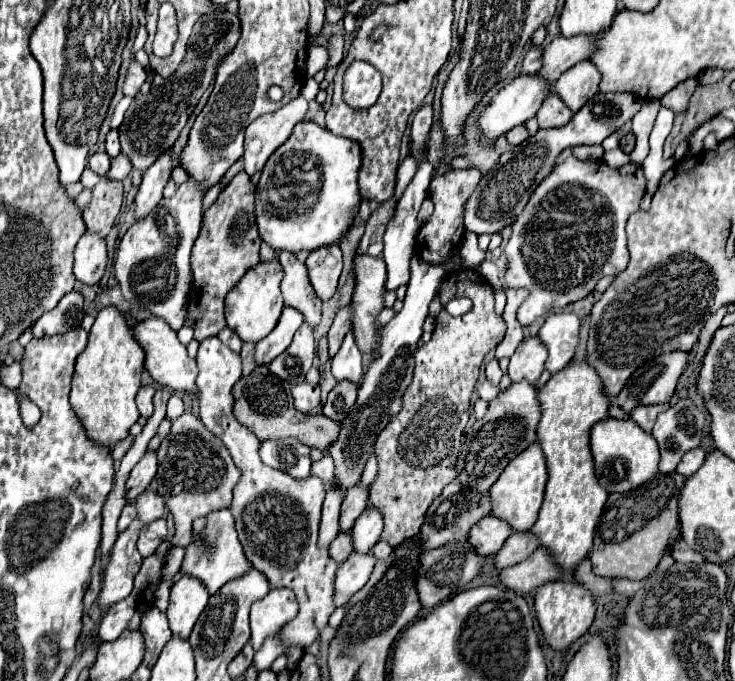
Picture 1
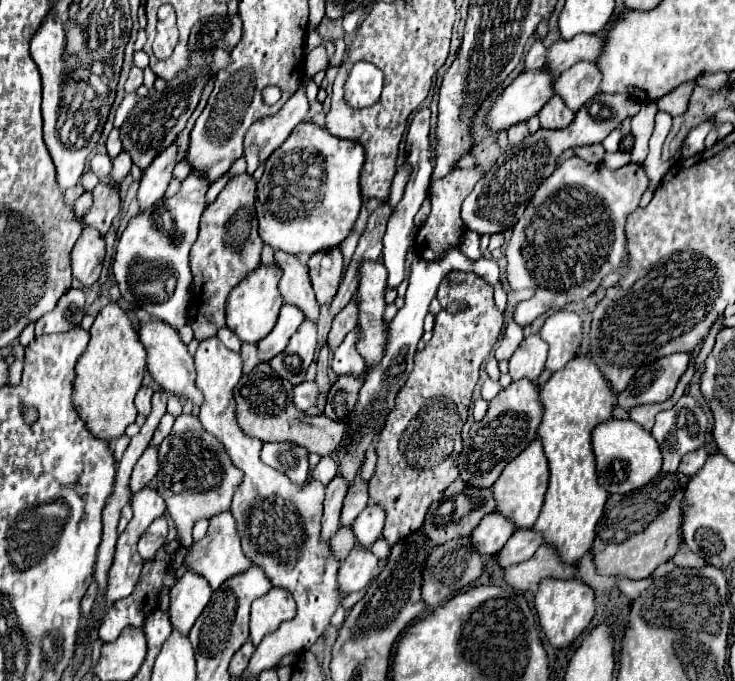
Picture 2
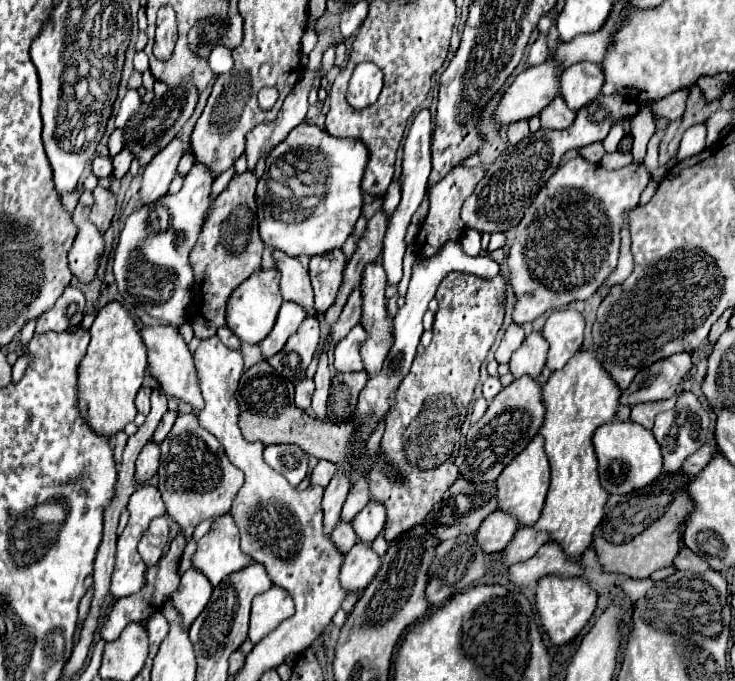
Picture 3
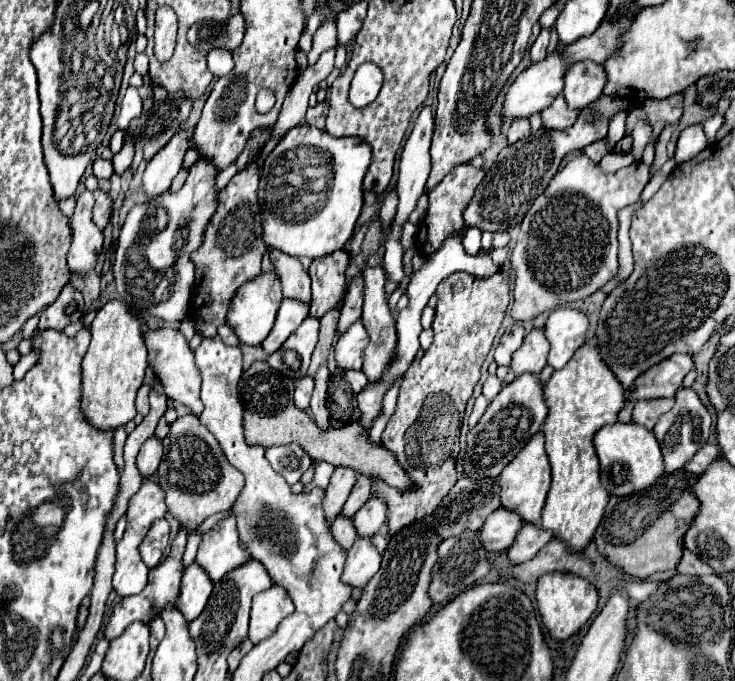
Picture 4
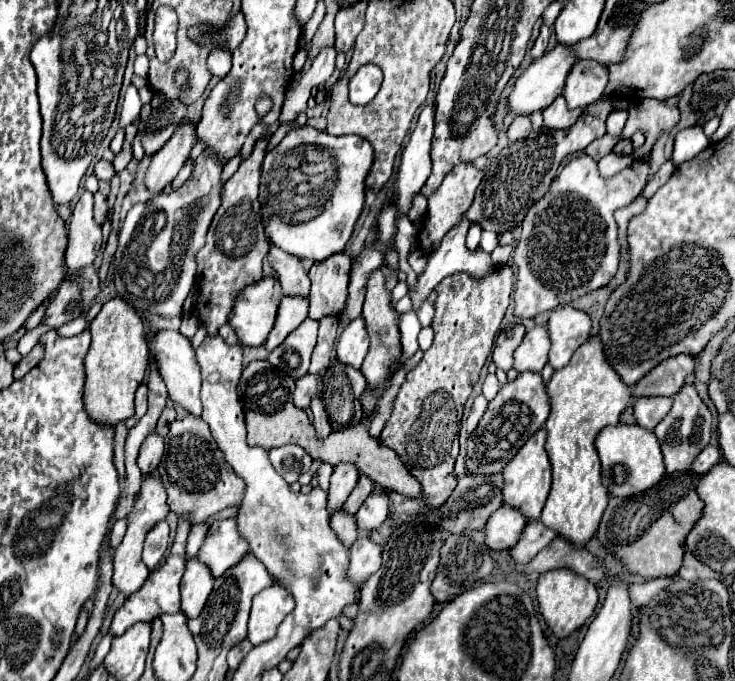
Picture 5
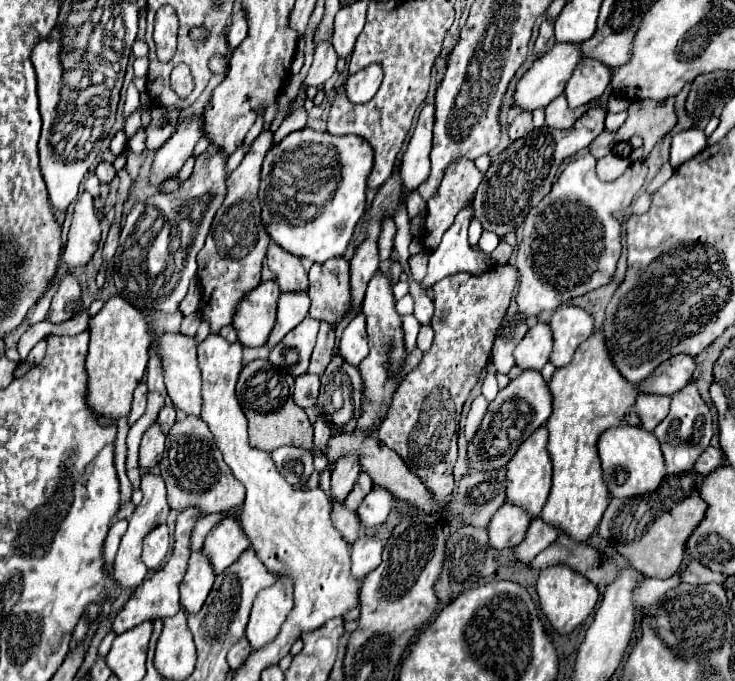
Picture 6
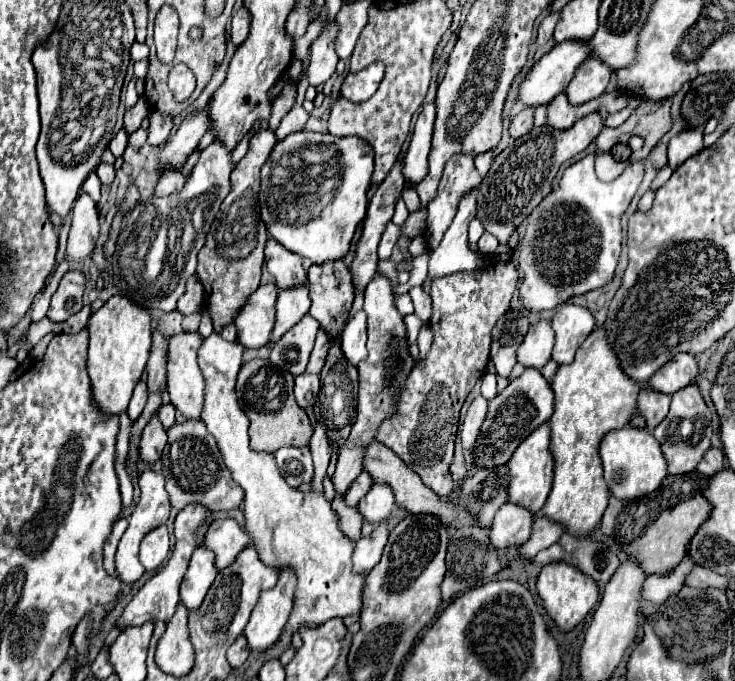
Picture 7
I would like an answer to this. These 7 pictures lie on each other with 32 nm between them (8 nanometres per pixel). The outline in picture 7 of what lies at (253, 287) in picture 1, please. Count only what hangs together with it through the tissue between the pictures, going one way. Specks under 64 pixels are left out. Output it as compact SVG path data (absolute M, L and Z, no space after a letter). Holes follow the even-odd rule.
M262 284L240 308L234 324L238 328L238 342L244 348L262 348L270 342L276 316L276 284Z

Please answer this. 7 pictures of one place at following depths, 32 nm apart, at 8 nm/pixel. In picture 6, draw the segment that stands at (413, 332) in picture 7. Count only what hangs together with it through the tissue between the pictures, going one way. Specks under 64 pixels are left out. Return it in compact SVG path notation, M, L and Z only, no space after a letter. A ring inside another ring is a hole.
M414 314L402 316L402 328L404 328L404 348L410 354L416 348L416 336L420 330L420 322L416 320Z

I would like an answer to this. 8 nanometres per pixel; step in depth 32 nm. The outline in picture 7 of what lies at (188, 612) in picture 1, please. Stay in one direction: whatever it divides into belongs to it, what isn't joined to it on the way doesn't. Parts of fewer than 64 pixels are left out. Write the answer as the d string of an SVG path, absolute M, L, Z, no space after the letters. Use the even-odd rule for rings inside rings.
M204 546L196 548L196 552L192 554L192 560L188 564L188 572L180 584L180 602L188 610L200 608L216 574L218 572L214 566L214 554Z

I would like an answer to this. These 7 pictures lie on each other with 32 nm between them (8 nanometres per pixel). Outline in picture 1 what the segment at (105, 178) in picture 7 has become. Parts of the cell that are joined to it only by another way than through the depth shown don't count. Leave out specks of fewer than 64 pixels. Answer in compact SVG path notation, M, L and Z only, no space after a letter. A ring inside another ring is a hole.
M94 152L90 156L90 168L98 174L98 176L106 176L110 170L110 156L106 152Z

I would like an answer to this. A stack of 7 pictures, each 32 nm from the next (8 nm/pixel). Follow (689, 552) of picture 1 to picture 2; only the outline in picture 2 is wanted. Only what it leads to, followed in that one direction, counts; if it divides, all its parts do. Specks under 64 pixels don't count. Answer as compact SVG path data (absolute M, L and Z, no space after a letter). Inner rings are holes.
M684 542L680 544L680 548L678 548L678 552L674 554L674 564L676 566L692 566L692 568L696 568L696 566L706 566L706 562L700 558L700 556L696 556Z

